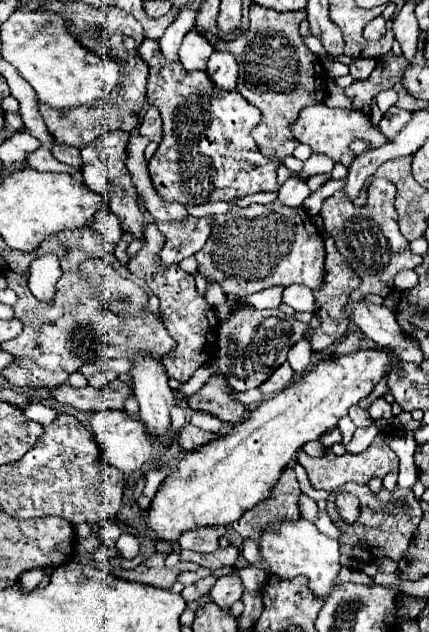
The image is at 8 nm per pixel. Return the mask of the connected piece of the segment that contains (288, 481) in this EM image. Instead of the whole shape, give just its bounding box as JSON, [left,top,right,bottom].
[232,468,300,540]

